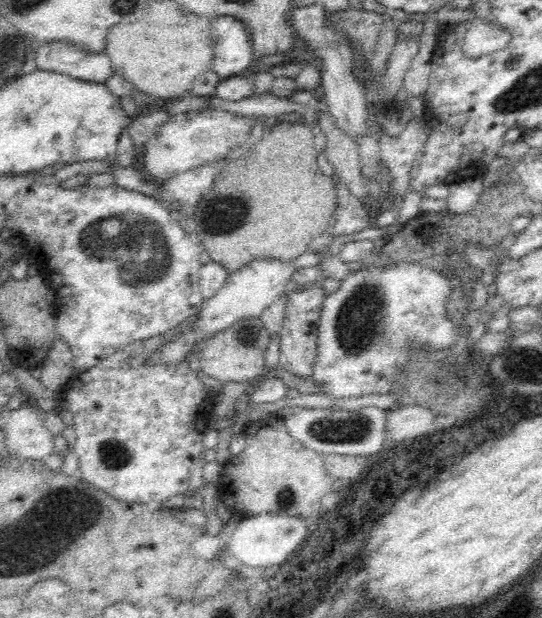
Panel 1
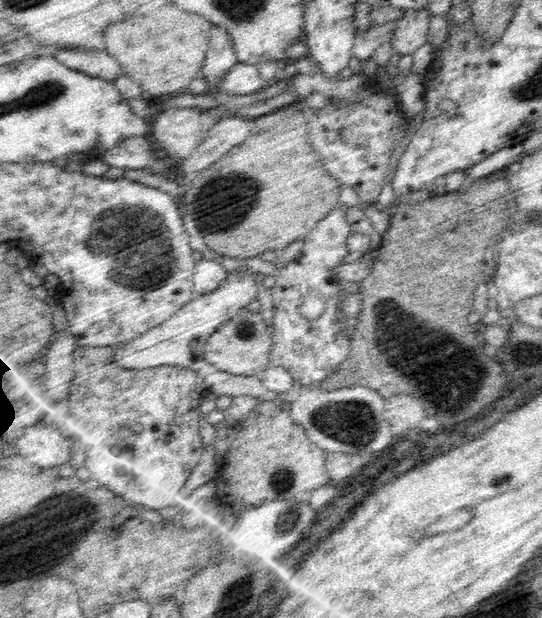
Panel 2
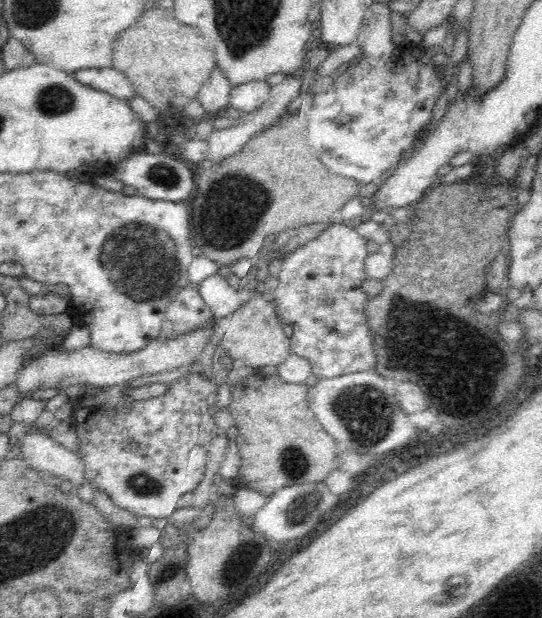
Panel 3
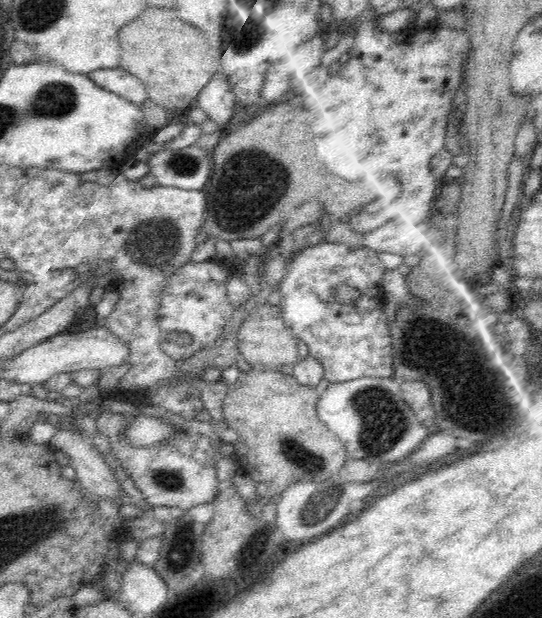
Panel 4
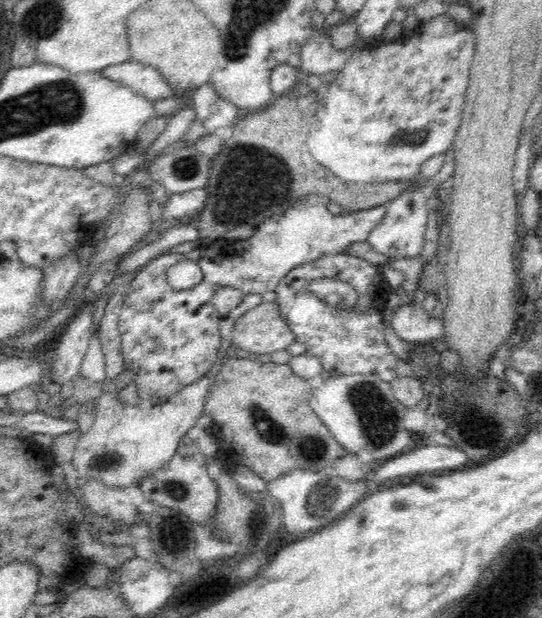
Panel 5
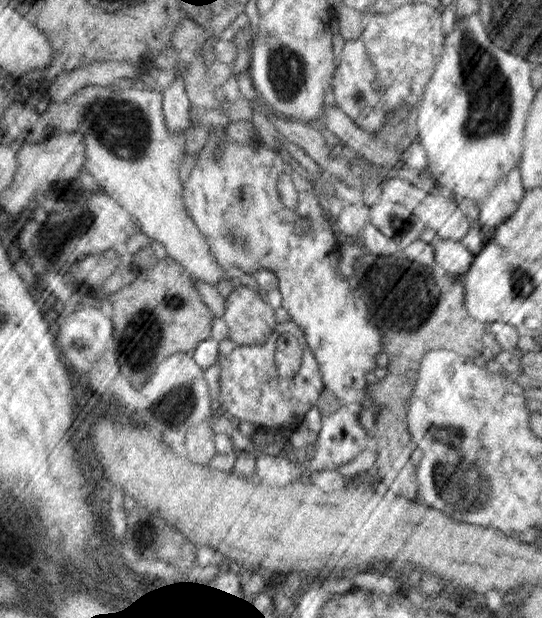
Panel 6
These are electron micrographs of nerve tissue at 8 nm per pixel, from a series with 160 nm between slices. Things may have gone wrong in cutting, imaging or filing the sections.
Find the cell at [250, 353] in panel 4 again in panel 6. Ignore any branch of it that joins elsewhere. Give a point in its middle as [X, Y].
[249, 318]

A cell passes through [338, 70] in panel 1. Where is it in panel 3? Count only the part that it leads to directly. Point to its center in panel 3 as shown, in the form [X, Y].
[342, 10]

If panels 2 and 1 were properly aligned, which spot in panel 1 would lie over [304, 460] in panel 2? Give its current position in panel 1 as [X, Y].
[309, 465]

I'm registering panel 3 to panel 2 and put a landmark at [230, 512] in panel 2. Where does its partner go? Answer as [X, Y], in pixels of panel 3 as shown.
[239, 505]

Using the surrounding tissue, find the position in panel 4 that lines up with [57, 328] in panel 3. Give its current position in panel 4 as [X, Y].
[68, 314]

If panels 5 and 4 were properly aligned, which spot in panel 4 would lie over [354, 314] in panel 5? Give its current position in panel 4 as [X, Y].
[361, 310]

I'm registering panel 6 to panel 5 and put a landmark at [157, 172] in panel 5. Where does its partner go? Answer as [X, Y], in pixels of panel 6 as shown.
[404, 198]

